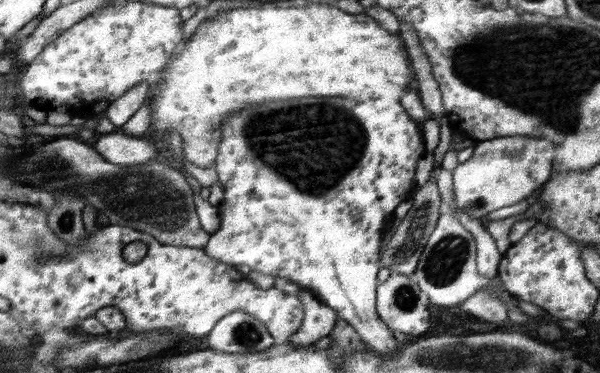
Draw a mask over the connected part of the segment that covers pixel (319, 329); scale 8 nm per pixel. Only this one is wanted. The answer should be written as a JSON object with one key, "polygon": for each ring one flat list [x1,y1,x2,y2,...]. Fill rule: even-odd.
{"polygon":[[301,290,298,297,304,304,304,317,300,329,288,338,288,342,298,347,312,346,334,329,337,313,316,291]]}

